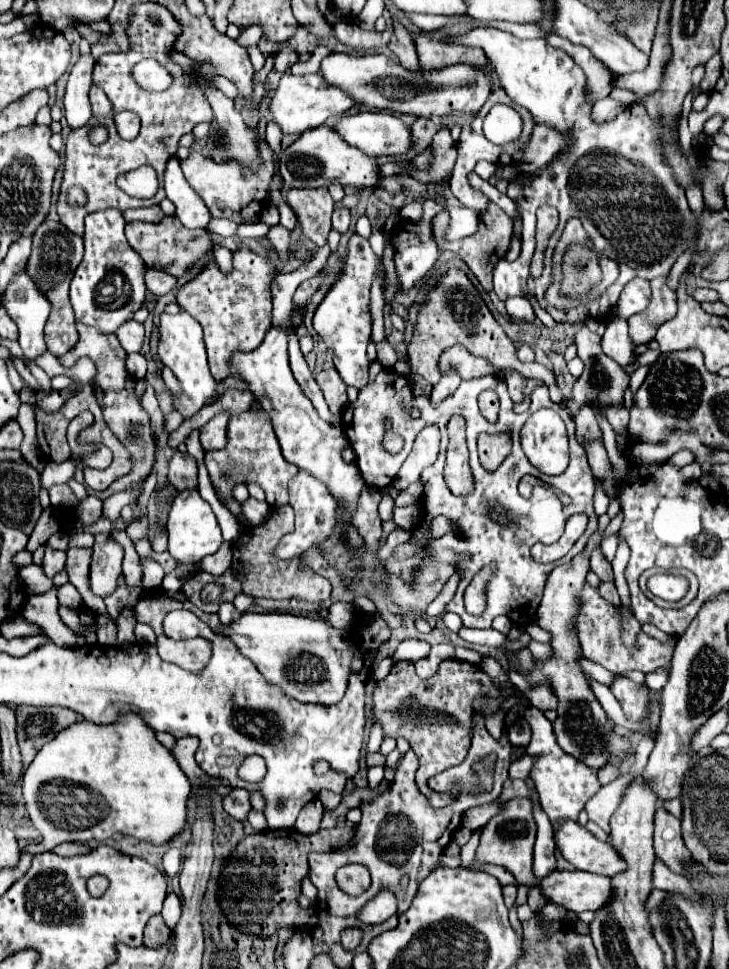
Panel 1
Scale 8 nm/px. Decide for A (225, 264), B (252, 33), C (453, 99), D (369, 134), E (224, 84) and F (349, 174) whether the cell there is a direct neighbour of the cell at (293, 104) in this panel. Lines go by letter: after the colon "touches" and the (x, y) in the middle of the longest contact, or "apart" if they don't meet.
A: apart
B: apart
C: touches (338, 88)
D: touches (341, 113)
E: apart
F: touches (314, 127)

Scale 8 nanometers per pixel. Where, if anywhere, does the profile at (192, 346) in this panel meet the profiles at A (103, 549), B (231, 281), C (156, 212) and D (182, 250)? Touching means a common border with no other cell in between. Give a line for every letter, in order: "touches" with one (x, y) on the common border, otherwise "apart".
A: apart
B: touches (203, 343)
C: apart
D: apart

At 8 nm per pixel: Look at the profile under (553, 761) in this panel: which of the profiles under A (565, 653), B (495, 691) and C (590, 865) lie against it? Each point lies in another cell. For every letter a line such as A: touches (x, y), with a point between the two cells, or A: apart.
A: touches (567, 752)
B: apart
C: touches (565, 818)

